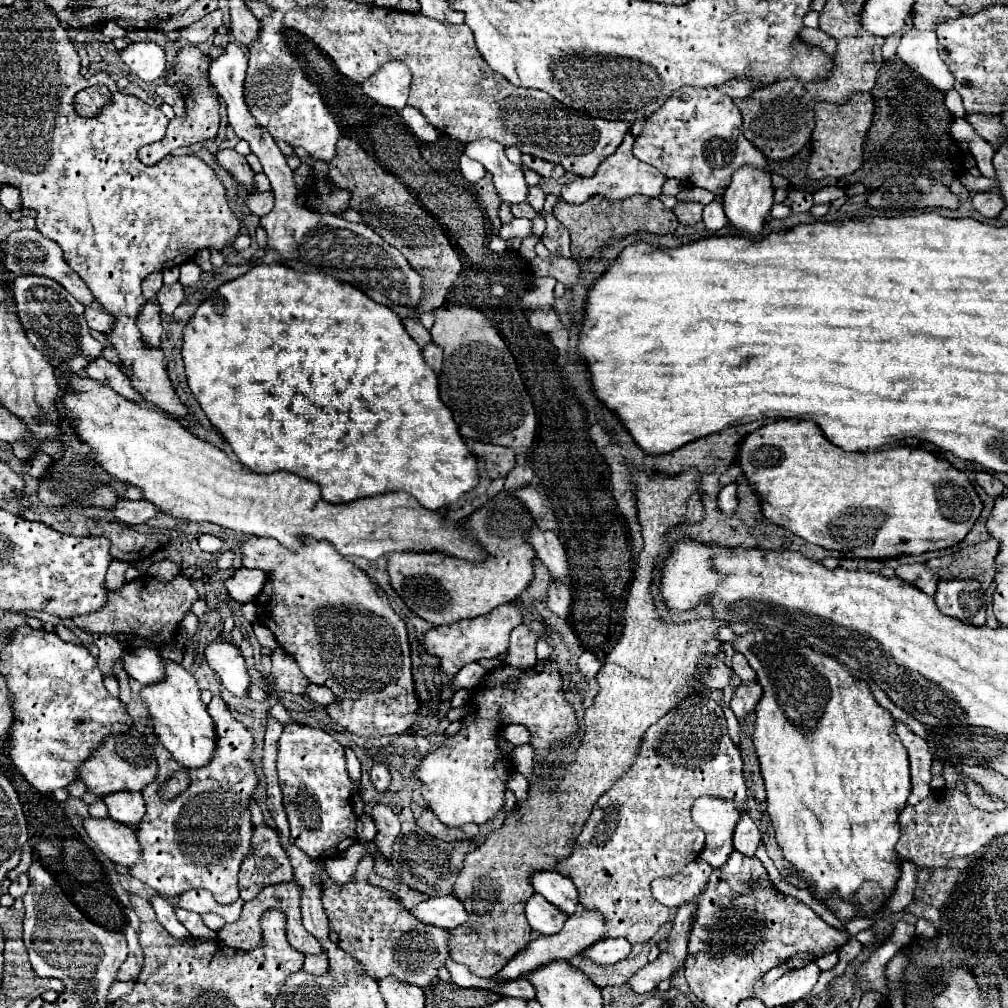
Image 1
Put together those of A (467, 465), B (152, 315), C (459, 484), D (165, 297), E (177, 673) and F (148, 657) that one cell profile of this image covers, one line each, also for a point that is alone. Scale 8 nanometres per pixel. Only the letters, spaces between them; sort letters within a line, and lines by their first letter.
A C
B
D
E
F

